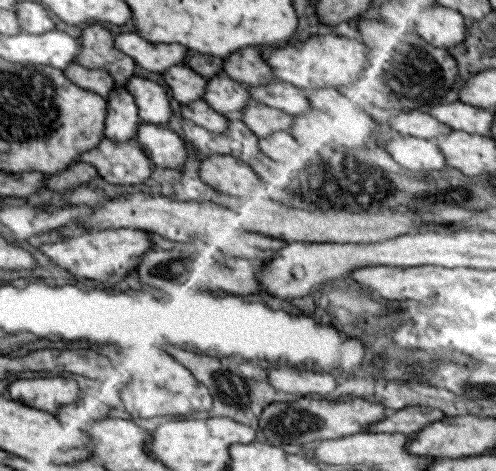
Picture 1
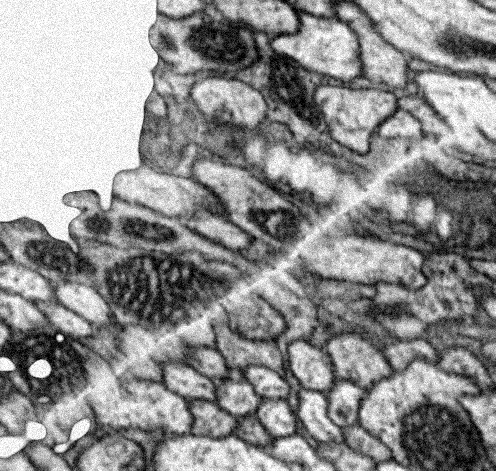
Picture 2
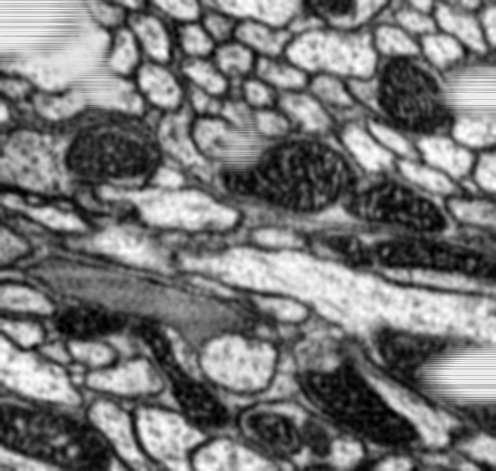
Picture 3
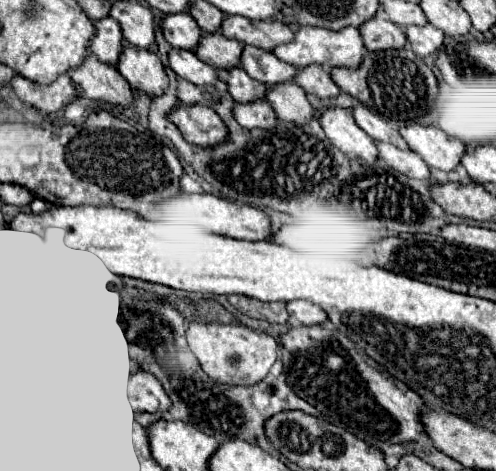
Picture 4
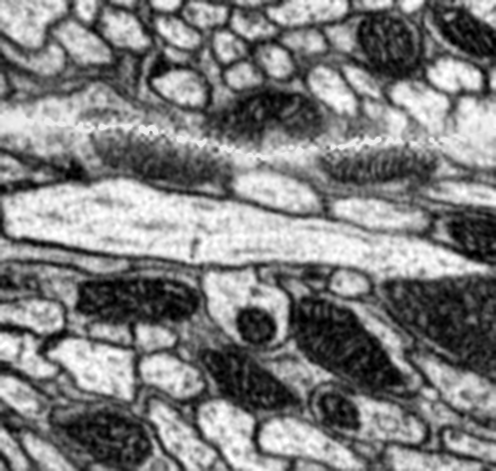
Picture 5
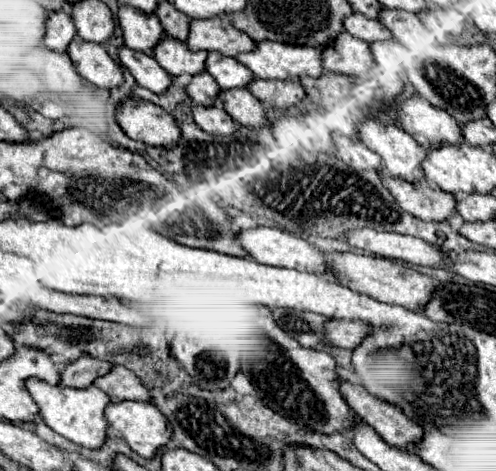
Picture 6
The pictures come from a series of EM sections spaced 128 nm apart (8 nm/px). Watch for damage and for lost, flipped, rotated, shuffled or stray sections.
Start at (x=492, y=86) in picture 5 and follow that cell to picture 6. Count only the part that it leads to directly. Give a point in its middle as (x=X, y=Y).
(x=481, y=133)

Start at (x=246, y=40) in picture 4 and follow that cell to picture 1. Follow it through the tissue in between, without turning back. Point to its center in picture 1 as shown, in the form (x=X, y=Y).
(x=249, y=68)

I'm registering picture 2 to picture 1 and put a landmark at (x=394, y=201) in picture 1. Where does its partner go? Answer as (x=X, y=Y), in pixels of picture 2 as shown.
(x=89, y=242)

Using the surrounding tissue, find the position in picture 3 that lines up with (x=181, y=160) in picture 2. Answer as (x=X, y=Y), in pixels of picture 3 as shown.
(x=292, y=312)

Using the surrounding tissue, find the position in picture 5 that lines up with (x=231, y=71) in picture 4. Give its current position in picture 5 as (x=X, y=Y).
(x=231, y=42)

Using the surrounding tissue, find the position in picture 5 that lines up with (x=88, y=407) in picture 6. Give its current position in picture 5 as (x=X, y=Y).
(x=132, y=371)

